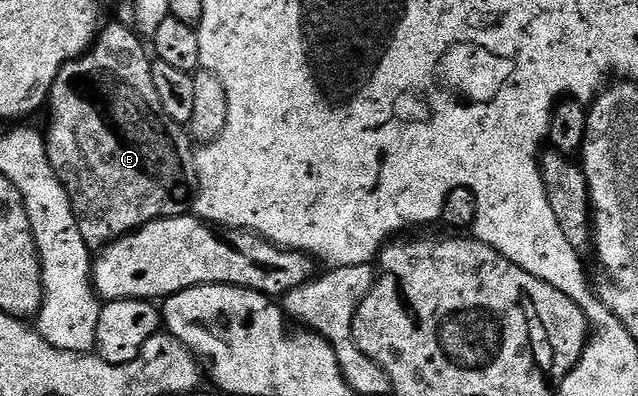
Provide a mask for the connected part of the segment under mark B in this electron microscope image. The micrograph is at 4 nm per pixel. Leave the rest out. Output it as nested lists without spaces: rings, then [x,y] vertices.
[[[116,20],[110,22],[110,26],[109,23],[102,25],[100,34],[93,41],[93,47],[86,54],[68,62],[59,72],[59,76],[55,76],[55,84],[51,88],[47,103],[49,130],[44,131],[45,147],[47,156],[51,160],[51,168],[67,192],[73,215],[79,224],[79,236],[83,236],[83,240],[91,248],[108,246],[117,238],[122,238],[123,235],[130,234],[131,231],[160,218],[174,218],[180,214],[190,213],[193,195],[197,193],[194,143],[183,129],[182,123],[171,120],[171,116],[167,116],[167,112],[163,112],[163,104],[159,104],[159,96],[155,92],[155,80],[151,80],[153,62],[146,43],[133,30],[123,28],[121,22]]]

